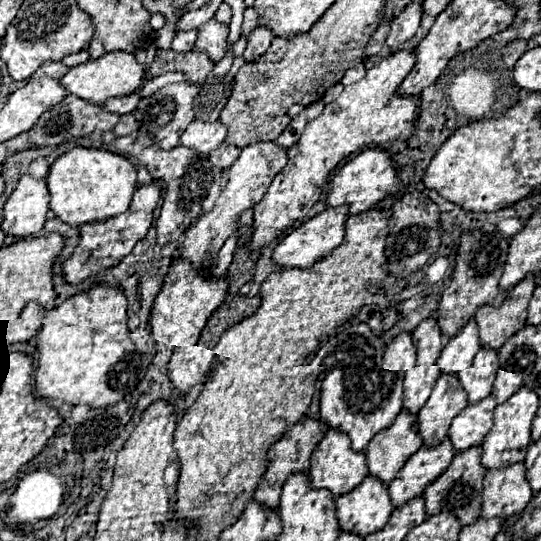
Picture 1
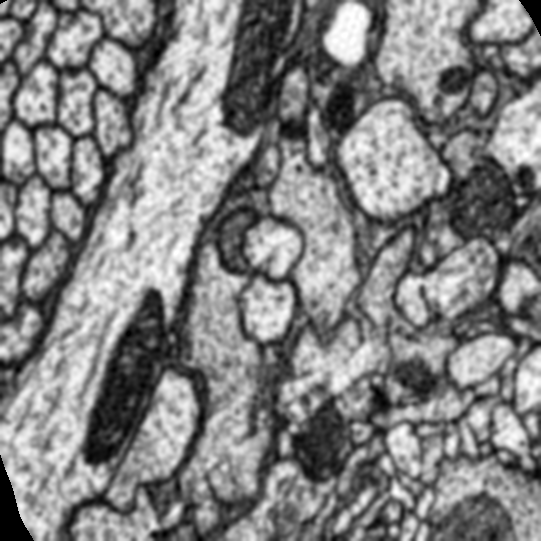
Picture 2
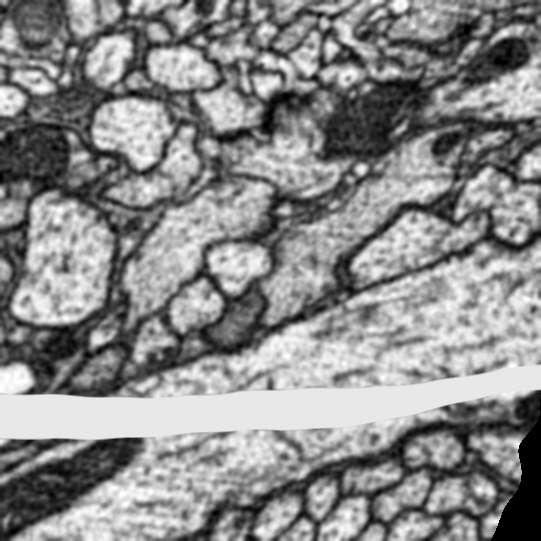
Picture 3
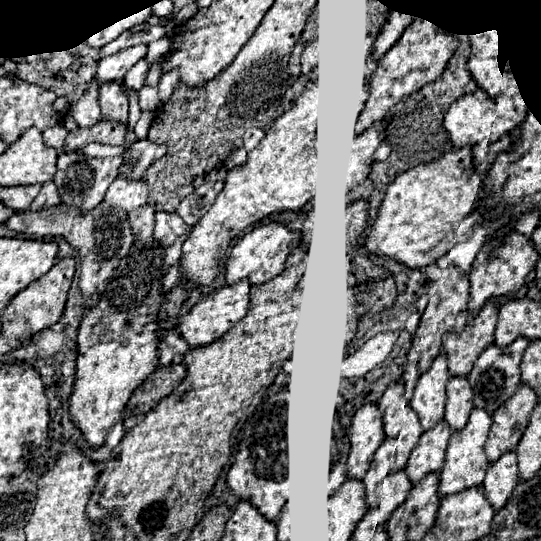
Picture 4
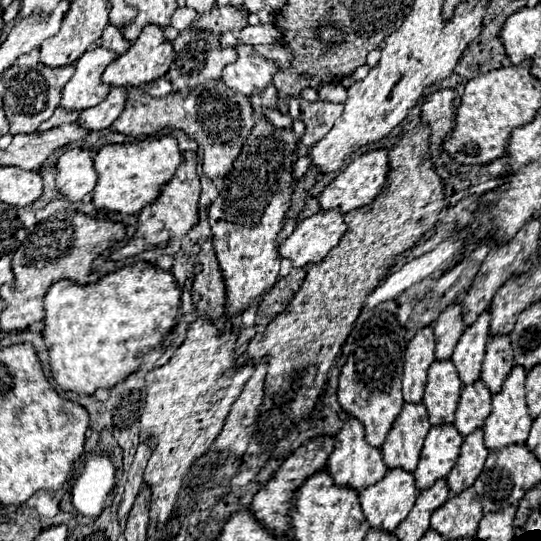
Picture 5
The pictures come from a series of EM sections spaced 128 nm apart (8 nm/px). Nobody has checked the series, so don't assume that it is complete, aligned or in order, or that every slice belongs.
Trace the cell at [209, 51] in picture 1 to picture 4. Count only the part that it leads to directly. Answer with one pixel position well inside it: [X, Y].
[114, 105]

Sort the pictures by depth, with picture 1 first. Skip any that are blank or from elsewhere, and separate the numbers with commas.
1, 4, 5, 2, 3

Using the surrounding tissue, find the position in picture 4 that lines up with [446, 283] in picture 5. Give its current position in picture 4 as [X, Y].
[387, 378]

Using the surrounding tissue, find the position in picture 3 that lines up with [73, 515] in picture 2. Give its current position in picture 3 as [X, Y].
[529, 243]

